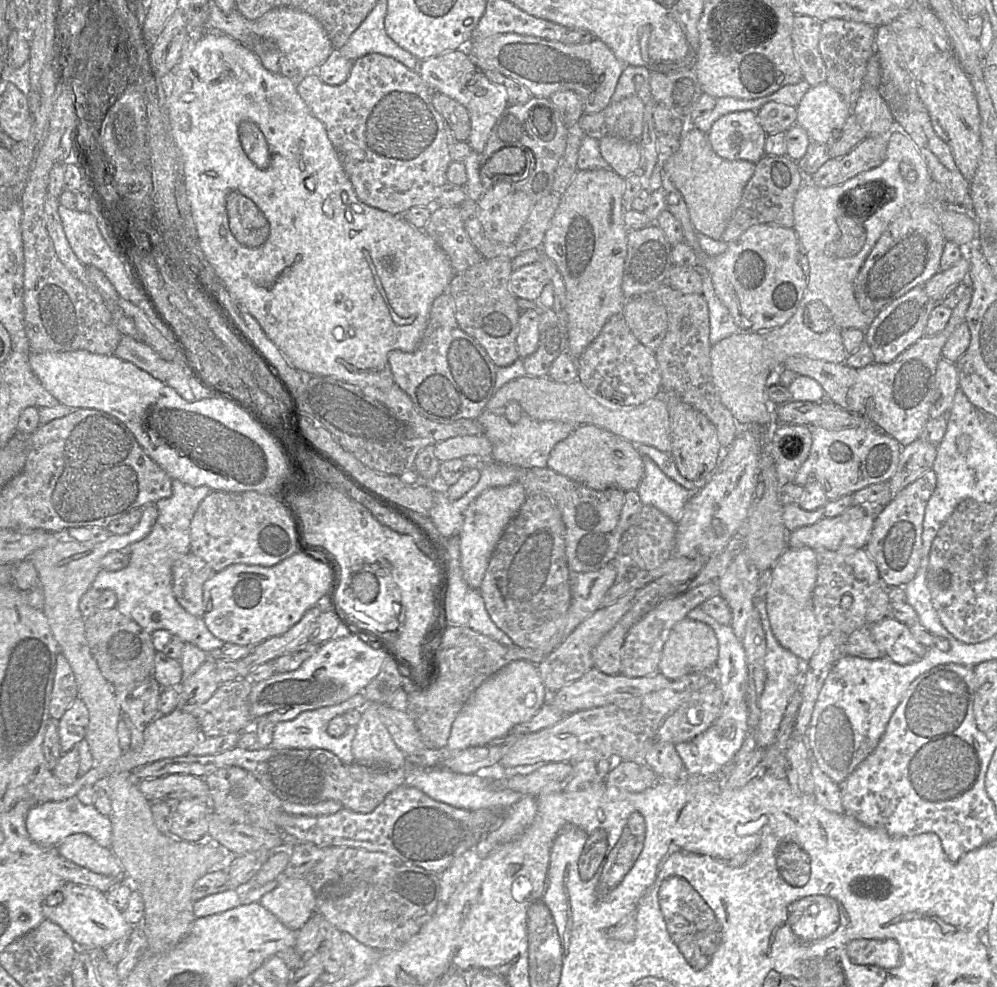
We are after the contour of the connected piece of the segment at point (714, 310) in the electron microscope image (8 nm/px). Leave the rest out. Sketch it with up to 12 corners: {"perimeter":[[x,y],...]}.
{"perimeter":[[709,273],[702,295],[710,317],[710,343],[737,333],[737,326],[717,297]]}

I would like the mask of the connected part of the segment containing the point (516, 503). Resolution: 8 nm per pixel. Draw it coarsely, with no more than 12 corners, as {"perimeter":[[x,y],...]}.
{"perimeter":[[518,482],[482,492],[465,512],[460,562],[479,590],[490,557],[527,498]]}

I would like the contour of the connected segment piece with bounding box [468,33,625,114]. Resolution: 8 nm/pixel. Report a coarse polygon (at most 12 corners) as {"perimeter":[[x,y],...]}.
{"perimeter":[[503,33],[471,42],[496,70],[585,114],[610,104],[625,68],[599,39],[565,44]]}

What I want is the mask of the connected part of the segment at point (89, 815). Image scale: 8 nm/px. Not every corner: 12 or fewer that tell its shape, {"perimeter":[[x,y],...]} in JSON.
{"perimeter":[[77,796],[31,807],[30,838],[56,847],[85,833],[110,848],[109,817]]}

